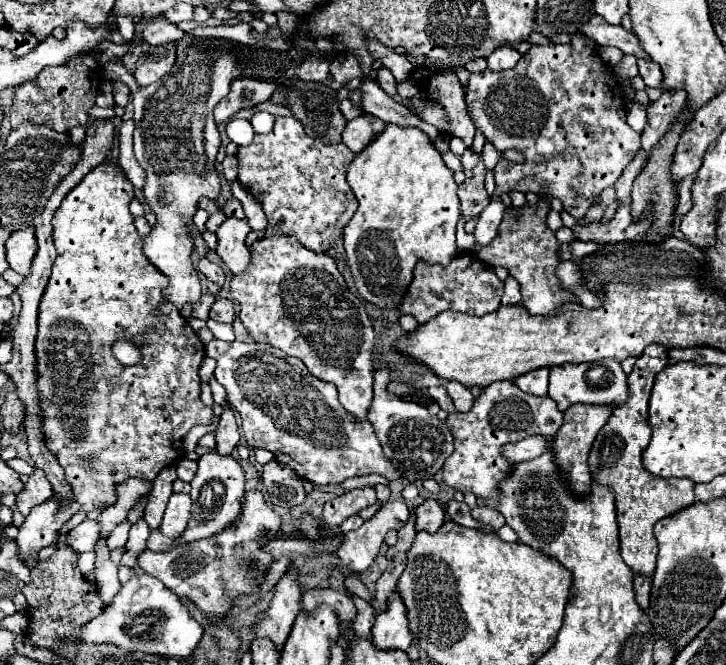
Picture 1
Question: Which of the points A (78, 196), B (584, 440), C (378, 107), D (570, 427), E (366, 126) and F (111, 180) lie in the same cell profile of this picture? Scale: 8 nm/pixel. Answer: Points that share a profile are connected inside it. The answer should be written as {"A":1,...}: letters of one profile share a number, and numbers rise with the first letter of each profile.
{"A":1,"B":2,"C":3,"D":2,"E":4,"F":1}

